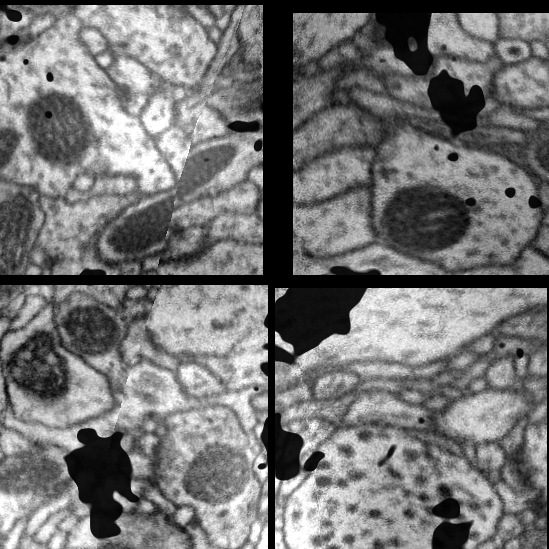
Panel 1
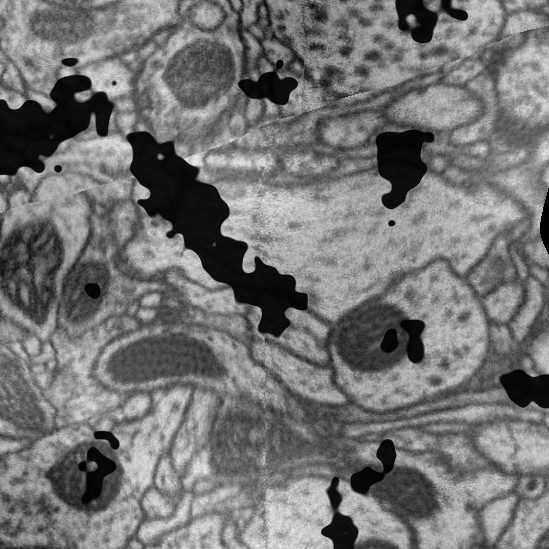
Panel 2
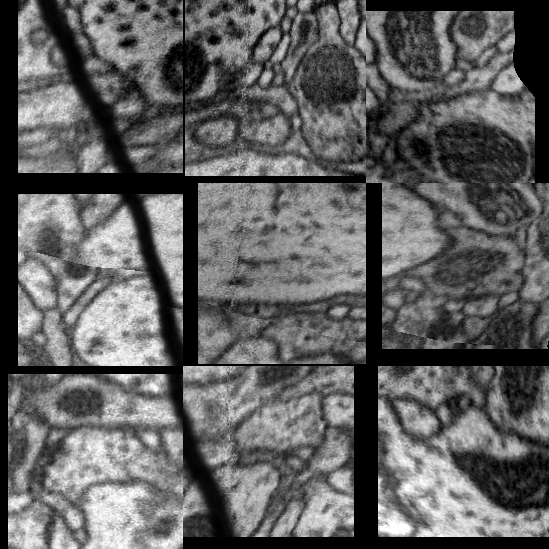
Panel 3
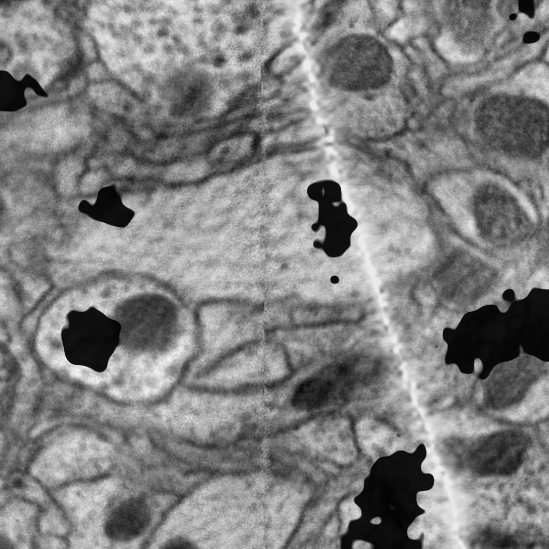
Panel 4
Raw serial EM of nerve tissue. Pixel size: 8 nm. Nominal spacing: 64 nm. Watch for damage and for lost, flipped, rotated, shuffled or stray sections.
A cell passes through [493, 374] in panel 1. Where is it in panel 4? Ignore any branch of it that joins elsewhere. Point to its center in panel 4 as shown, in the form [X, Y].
[67, 173]

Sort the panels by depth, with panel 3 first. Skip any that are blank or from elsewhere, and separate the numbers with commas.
3, 4, 1, 2

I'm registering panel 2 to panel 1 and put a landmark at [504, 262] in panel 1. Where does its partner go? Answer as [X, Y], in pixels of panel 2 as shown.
[438, 265]

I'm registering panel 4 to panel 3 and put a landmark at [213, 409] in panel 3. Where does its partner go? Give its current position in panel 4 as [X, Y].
[250, 416]

